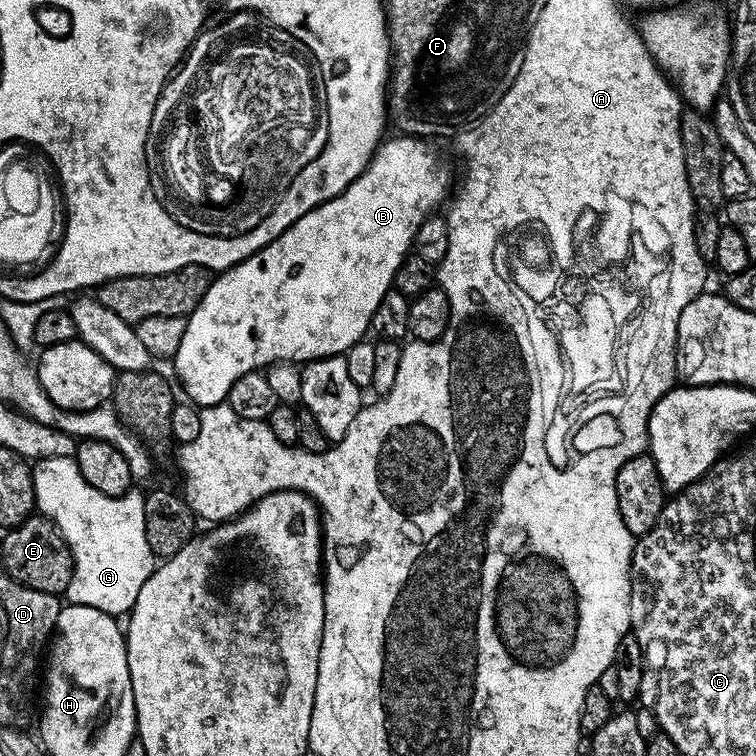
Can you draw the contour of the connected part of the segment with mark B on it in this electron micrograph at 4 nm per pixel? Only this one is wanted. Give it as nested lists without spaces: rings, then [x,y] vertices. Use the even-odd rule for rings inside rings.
[[[396,134],[385,139],[372,155],[372,161],[368,164],[368,169],[359,176],[346,190],[338,193],[333,200],[327,200],[325,204],[318,205],[314,210],[302,214],[298,222],[294,222],[287,228],[277,240],[271,240],[262,250],[258,250],[250,258],[246,258],[241,264],[227,269],[215,277],[212,285],[206,290],[202,302],[194,309],[191,316],[187,317],[188,325],[186,334],[182,334],[182,346],[178,346],[174,357],[176,364],[176,376],[184,383],[184,392],[191,403],[201,409],[209,408],[215,404],[223,404],[228,399],[228,391],[242,374],[250,374],[267,369],[270,364],[286,364],[289,362],[307,362],[310,360],[321,360],[327,356],[339,356],[348,351],[350,346],[354,346],[359,340],[365,339],[369,335],[374,310],[378,310],[378,302],[387,292],[393,291],[396,271],[398,266],[402,266],[404,257],[412,252],[412,239],[418,234],[418,226],[433,215],[434,210],[440,203],[445,203],[448,192],[448,168],[436,157],[436,152],[431,148],[429,141],[424,138],[417,138],[412,134]]]

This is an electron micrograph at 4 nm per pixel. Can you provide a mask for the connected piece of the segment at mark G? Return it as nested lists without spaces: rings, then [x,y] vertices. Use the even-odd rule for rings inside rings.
[[[75,457],[40,459],[31,469],[37,511],[52,521],[71,551],[72,574],[65,599],[71,604],[92,606],[115,616],[127,615],[156,565],[156,557],[146,540],[145,495],[136,488],[121,496],[102,494],[82,477]]]

